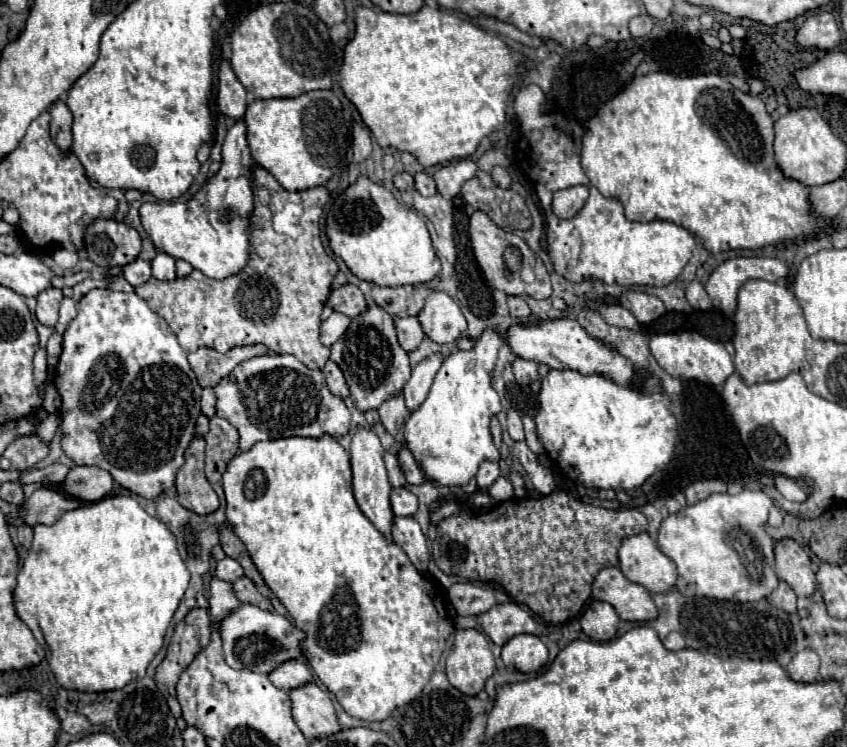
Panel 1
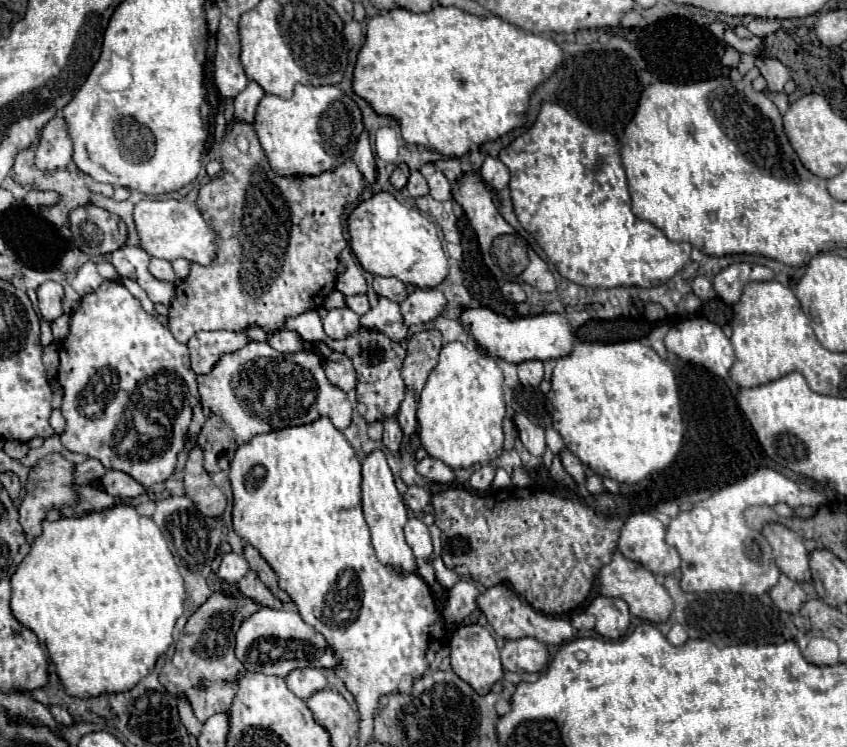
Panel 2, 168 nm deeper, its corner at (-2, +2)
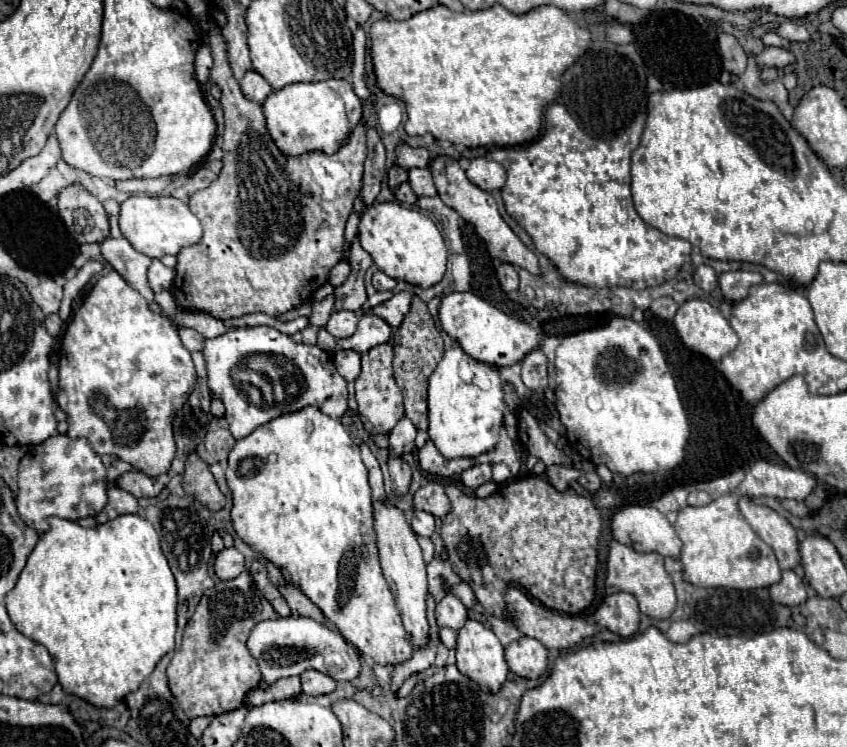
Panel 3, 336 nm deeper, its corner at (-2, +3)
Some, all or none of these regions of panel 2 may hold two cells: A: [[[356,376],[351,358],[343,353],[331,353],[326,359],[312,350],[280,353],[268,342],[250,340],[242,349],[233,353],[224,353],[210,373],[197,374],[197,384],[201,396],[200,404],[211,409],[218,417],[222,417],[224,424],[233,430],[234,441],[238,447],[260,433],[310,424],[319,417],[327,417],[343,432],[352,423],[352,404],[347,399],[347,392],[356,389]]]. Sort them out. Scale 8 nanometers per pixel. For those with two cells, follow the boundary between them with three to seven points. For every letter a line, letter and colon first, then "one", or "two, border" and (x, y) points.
A: two, border (325, 359), (324, 370), (326, 377), (346, 392)

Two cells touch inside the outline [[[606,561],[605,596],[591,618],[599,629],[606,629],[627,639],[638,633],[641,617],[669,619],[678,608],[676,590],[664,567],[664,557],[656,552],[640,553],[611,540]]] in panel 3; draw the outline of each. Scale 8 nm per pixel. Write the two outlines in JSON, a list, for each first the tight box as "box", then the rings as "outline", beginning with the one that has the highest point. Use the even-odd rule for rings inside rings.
[{"box":[605,539,678,620],"outline":[[[614,539],[608,547],[605,594],[627,592],[636,598],[641,616],[659,620],[669,619],[678,608],[678,599],[672,578],[664,567],[664,557],[656,552],[635,552],[633,548]]]},{"box":[591,592,641,639],"outline":[[[627,592],[604,596],[591,618],[599,629],[606,629],[627,639],[638,633],[641,613],[636,598]]]}]

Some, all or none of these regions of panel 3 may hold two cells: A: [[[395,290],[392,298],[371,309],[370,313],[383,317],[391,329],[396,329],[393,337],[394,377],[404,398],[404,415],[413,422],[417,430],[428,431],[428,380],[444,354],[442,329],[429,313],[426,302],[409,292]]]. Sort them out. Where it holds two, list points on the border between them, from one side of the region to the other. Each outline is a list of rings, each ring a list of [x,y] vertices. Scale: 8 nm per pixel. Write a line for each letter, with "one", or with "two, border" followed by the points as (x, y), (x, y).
A: two, border (415, 295), (411, 300), (408, 313), (396, 329)

